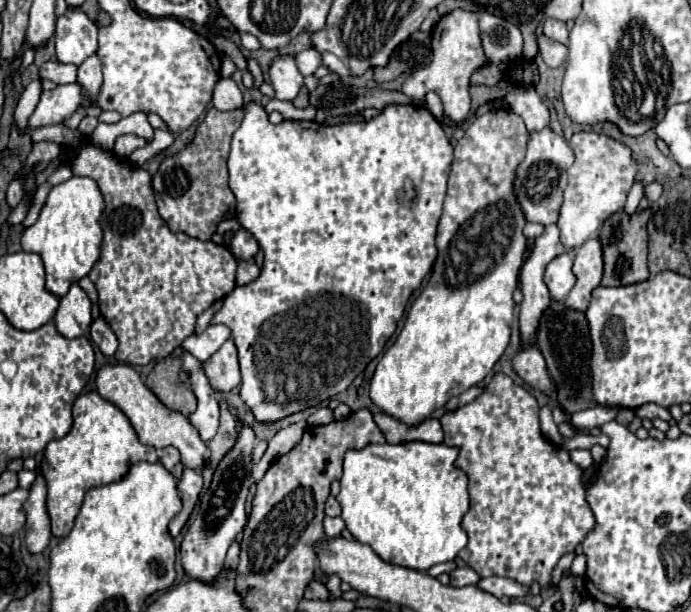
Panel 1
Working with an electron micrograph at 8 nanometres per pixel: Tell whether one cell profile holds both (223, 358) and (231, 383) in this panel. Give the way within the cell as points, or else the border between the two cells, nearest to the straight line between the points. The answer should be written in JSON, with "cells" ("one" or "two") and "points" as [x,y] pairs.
{"cells":"one","points":[[228,369]]}

